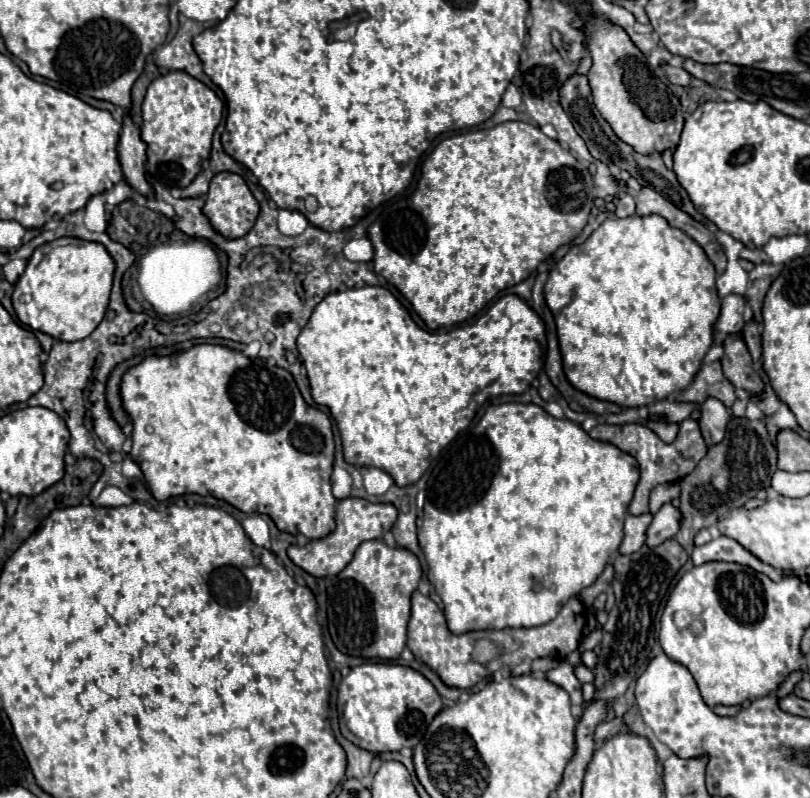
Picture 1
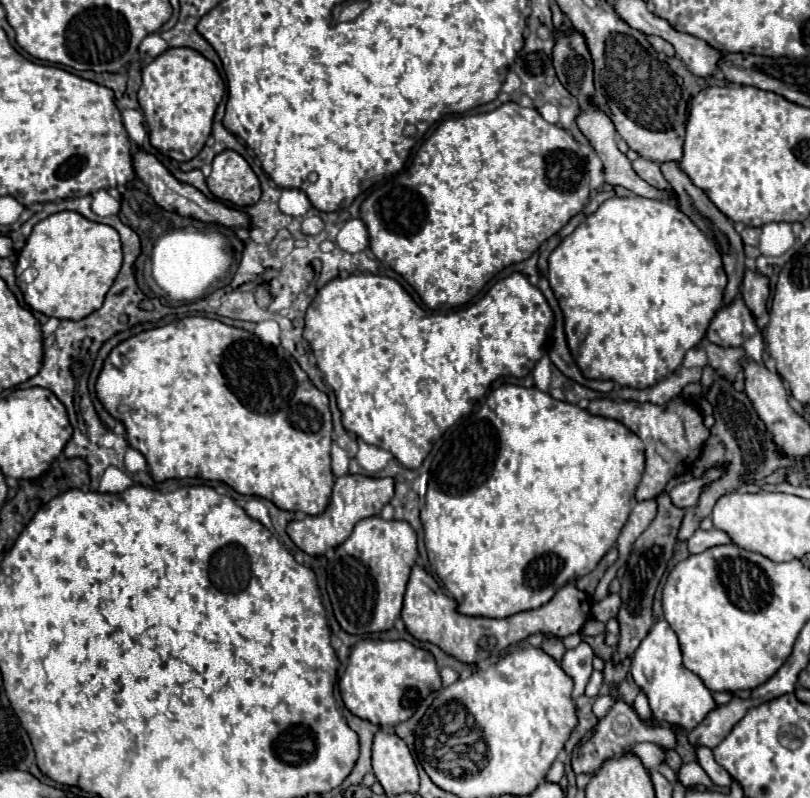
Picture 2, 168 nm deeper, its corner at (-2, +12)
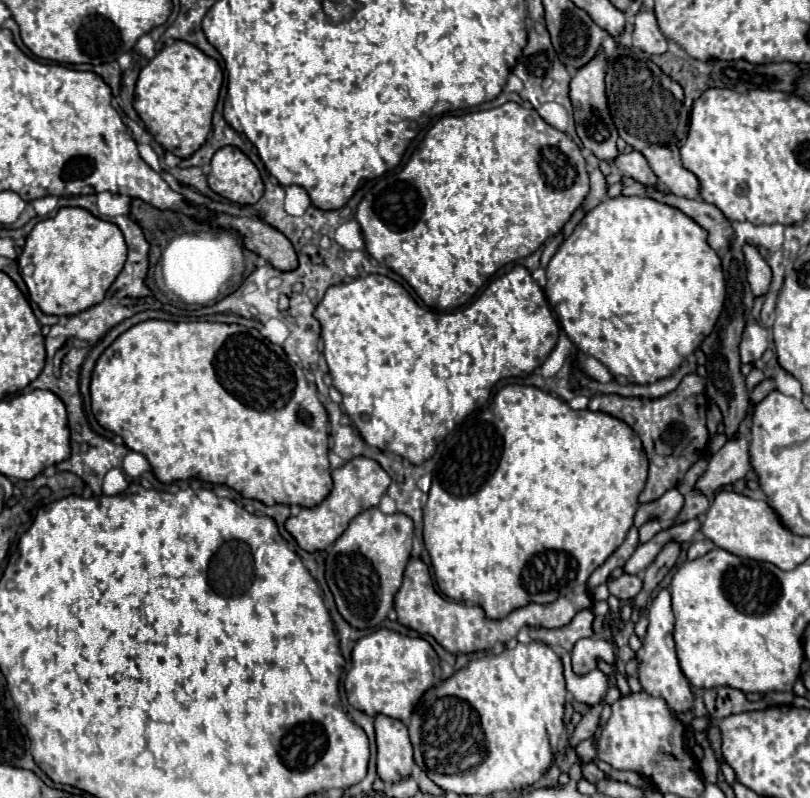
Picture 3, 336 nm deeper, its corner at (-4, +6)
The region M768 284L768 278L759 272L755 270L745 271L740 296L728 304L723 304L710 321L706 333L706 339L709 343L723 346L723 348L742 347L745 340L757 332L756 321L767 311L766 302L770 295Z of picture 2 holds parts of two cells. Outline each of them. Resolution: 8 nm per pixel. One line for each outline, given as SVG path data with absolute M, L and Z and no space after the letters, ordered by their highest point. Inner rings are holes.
M755 270L745 271L740 296L743 298L744 304L750 309L755 321L767 311L766 302L770 295L768 284L768 278L759 272Z
M741 296L723 304L708 325L706 339L711 344L742 347L757 332L757 323Z

